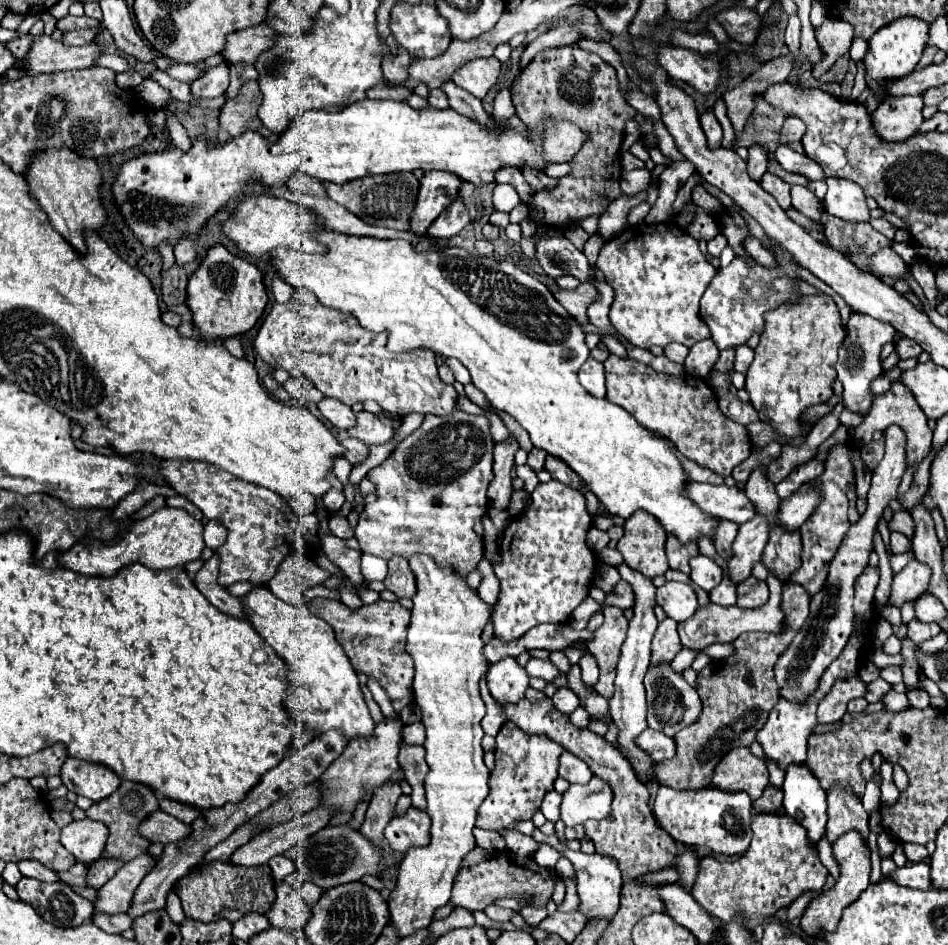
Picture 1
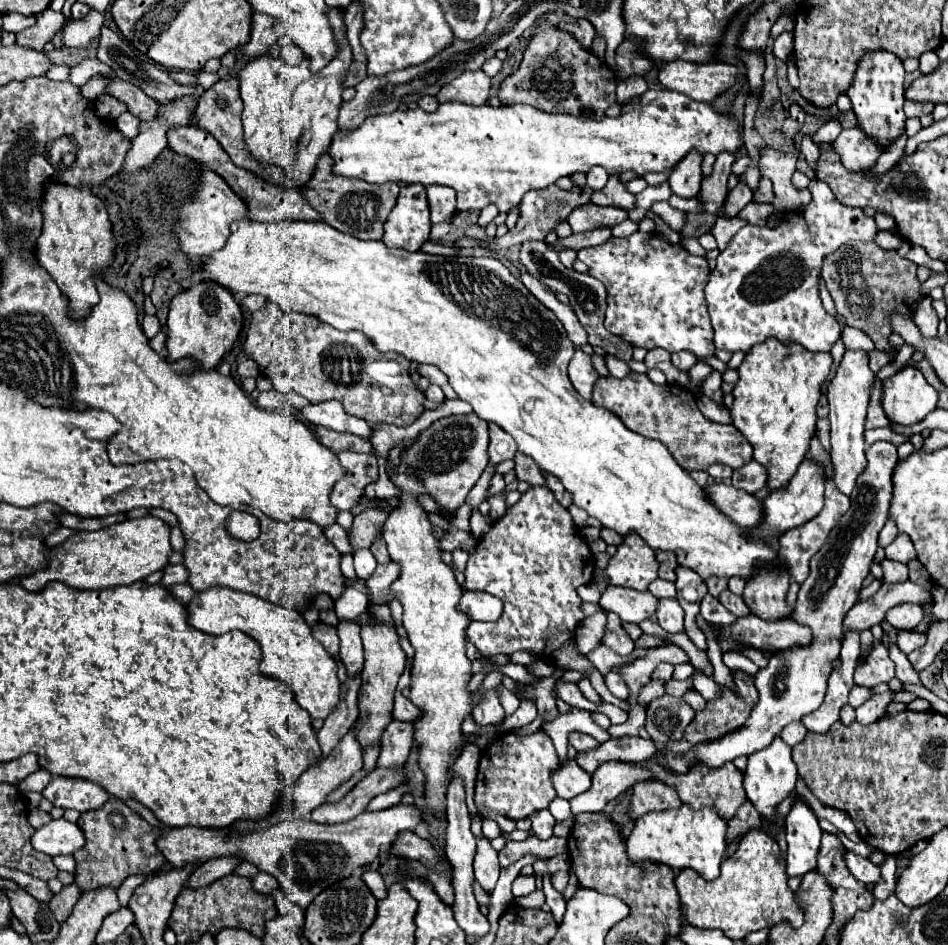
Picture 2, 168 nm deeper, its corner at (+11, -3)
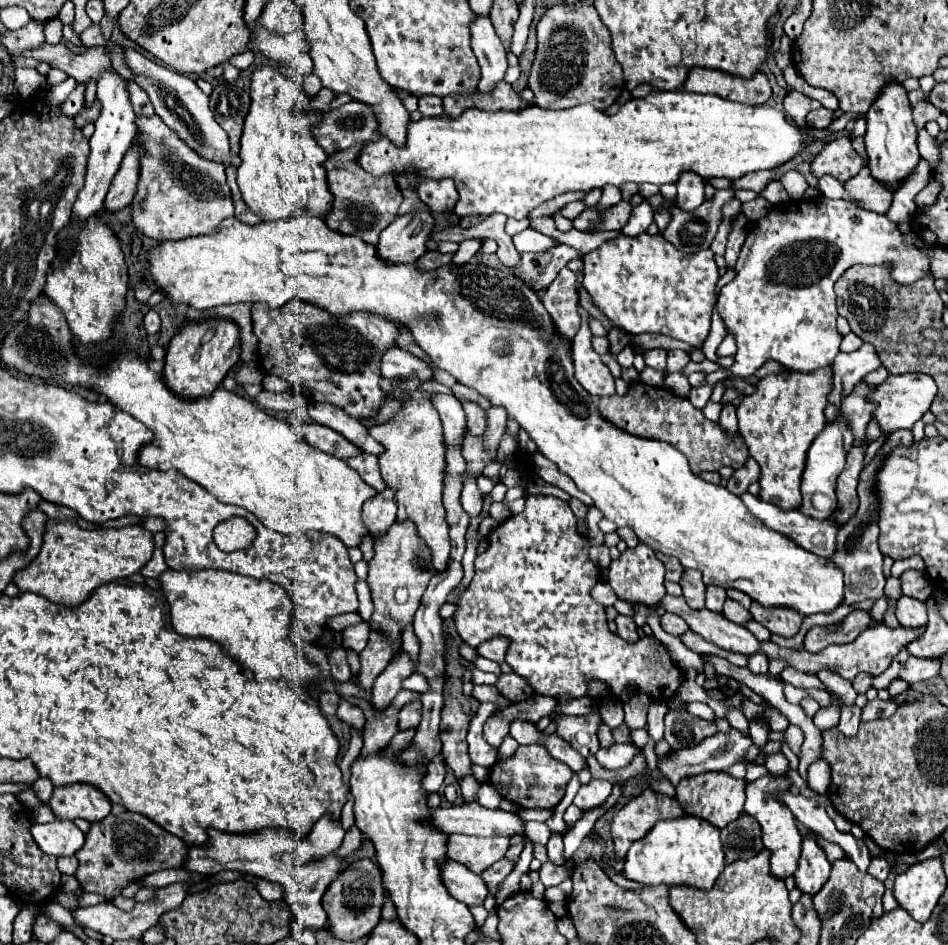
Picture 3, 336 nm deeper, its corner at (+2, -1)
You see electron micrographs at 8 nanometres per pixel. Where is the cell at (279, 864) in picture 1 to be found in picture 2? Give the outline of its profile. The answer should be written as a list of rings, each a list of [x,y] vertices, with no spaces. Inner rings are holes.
[[[263,871],[261,873],[257,873],[253,879],[253,889],[257,891],[257,893],[273,893],[275,889],[277,889],[277,879],[273,879],[273,875],[265,875]]]

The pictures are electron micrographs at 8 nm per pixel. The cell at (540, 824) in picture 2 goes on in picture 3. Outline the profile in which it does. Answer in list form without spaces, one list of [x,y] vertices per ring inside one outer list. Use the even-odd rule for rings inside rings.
[[[552,833],[552,835],[550,835],[546,849],[548,849],[548,857],[550,857],[552,863],[556,863],[556,865],[562,865],[562,863],[564,863],[564,861],[560,859],[560,857],[562,857],[562,849],[564,849],[564,847],[562,847],[562,835],[560,835],[560,833]]]

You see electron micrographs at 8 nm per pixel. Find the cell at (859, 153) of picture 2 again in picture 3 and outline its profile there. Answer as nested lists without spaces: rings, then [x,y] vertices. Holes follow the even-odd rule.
[[[842,135],[830,143],[814,157],[812,161],[812,173],[816,177],[832,175],[840,183],[846,183],[852,179],[862,167],[866,167],[866,157],[860,157],[852,145],[852,139],[848,135]]]

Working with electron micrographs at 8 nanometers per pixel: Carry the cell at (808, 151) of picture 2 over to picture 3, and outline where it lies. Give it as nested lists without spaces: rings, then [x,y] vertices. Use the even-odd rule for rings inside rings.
[[[822,177],[820,183],[818,183],[820,191],[824,197],[830,197],[830,199],[846,199],[846,189],[840,181],[834,181],[834,177]]]

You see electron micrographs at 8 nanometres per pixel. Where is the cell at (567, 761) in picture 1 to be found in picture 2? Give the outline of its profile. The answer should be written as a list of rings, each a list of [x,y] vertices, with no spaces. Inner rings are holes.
[[[567,761],[567,765],[559,767],[553,773],[553,785],[555,785],[557,797],[563,797],[569,801],[591,787],[591,775],[587,771],[581,771],[581,767],[575,761]]]

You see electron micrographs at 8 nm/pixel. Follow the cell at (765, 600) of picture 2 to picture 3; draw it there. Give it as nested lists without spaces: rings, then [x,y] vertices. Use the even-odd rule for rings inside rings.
[[[752,601],[750,605],[750,613],[758,623],[782,637],[796,635],[804,621],[802,613],[794,613],[794,609],[762,609],[762,605],[758,605],[756,601]]]

